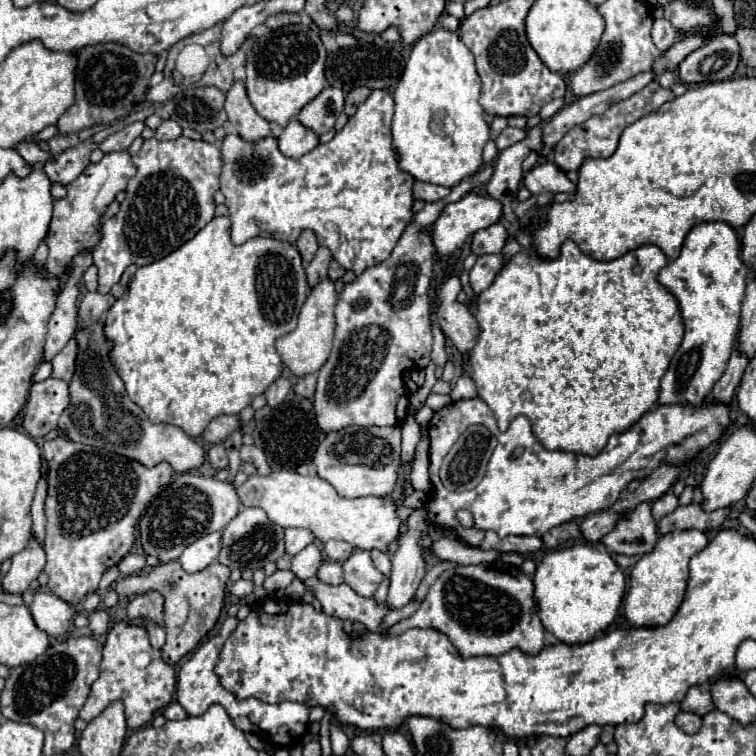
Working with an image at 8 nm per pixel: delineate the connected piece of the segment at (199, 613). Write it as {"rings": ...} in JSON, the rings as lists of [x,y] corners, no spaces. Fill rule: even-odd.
{"rings":[[[172,560],[168,564],[160,564],[152,568],[150,574],[134,574],[126,576],[126,594],[142,594],[148,590],[158,590],[166,602],[164,602],[164,616],[166,616],[166,644],[162,646],[162,658],[168,664],[176,664],[180,658],[184,658],[188,652],[196,648],[196,644],[214,628],[222,604],[224,604],[224,586],[230,578],[230,568],[212,562],[208,568],[188,574],[182,570],[178,560]]]}

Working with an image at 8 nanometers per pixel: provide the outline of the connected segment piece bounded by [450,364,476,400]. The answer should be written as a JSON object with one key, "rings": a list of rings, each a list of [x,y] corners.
{"rings":[[[464,364],[464,368],[466,368],[466,374],[462,374],[460,378],[458,378],[458,382],[456,382],[456,386],[452,388],[452,392],[450,392],[450,398],[452,400],[468,400],[468,398],[474,398],[476,396],[476,386],[474,386],[474,380],[470,378],[470,368],[468,368],[468,364]]]}

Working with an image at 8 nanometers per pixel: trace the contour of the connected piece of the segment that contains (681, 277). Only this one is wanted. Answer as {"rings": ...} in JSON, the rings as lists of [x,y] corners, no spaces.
{"rings":[[[704,222],[694,226],[682,244],[682,254],[660,270],[658,282],[676,298],[686,328],[680,348],[672,356],[672,362],[666,374],[662,376],[660,396],[658,396],[660,406],[664,404],[700,406],[710,394],[710,388],[718,382],[718,376],[722,376],[722,372],[726,370],[726,360],[730,358],[734,340],[738,336],[736,328],[740,328],[740,308],[744,300],[746,276],[748,276],[748,268],[740,260],[740,242],[736,238],[736,232],[724,222]]]}

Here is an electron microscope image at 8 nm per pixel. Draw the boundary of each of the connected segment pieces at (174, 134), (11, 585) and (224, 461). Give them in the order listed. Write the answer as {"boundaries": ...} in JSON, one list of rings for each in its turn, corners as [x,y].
{"boundaries":[[[[172,120],[162,122],[162,124],[154,130],[154,138],[158,138],[158,140],[174,140],[174,138],[178,138],[180,134],[182,134],[182,128],[180,128],[176,122],[172,122]]],[[[32,534],[26,548],[12,556],[12,566],[2,580],[4,592],[24,594],[28,590],[30,582],[36,580],[38,574],[44,570],[44,564],[46,564],[44,548],[38,542],[38,538]]],[[[214,444],[208,452],[208,460],[214,468],[228,468],[228,456],[226,456],[226,450],[222,444]]]]}

